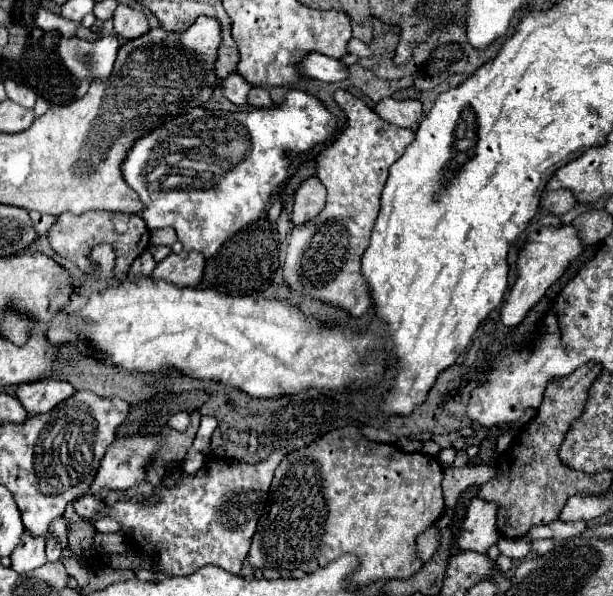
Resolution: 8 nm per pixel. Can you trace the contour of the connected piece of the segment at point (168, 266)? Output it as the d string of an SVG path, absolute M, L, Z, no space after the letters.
M198 252L170 254L152 272L152 280L166 280L174 286L196 286L202 278L204 258Z

